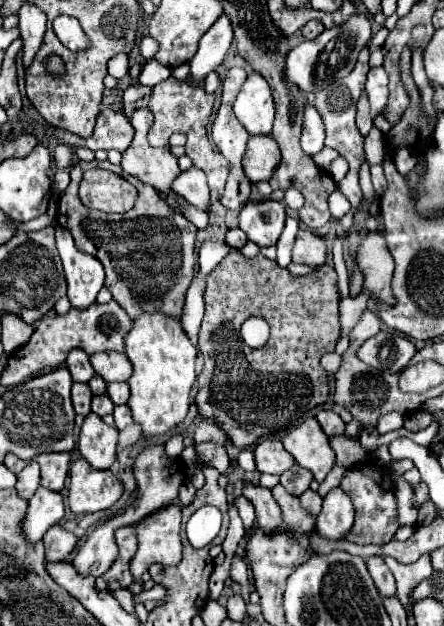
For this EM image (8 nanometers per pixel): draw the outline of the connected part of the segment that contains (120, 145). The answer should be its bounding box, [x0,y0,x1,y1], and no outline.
[55,108,133,152]

